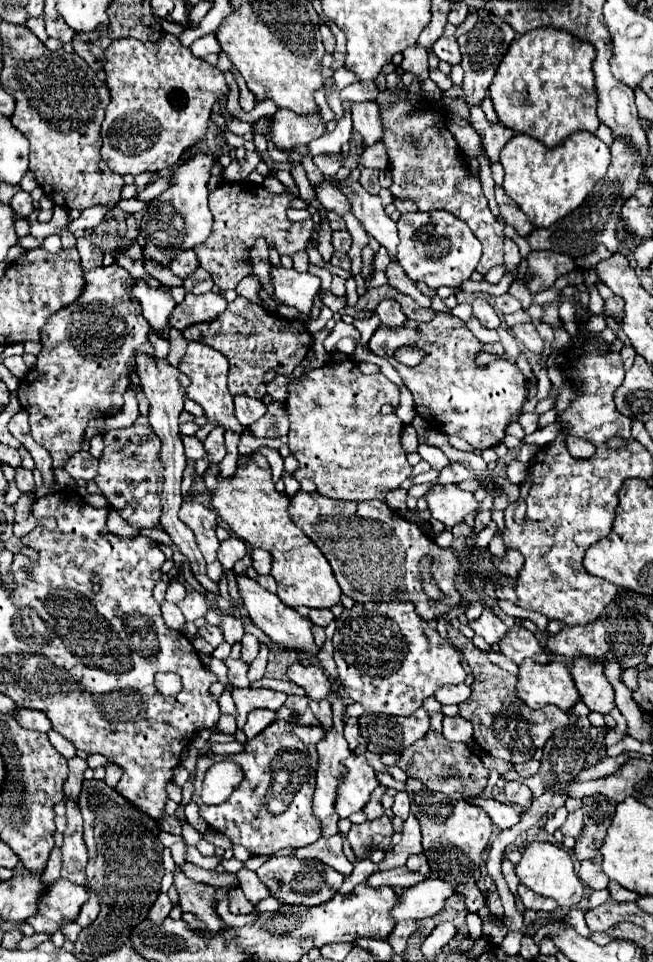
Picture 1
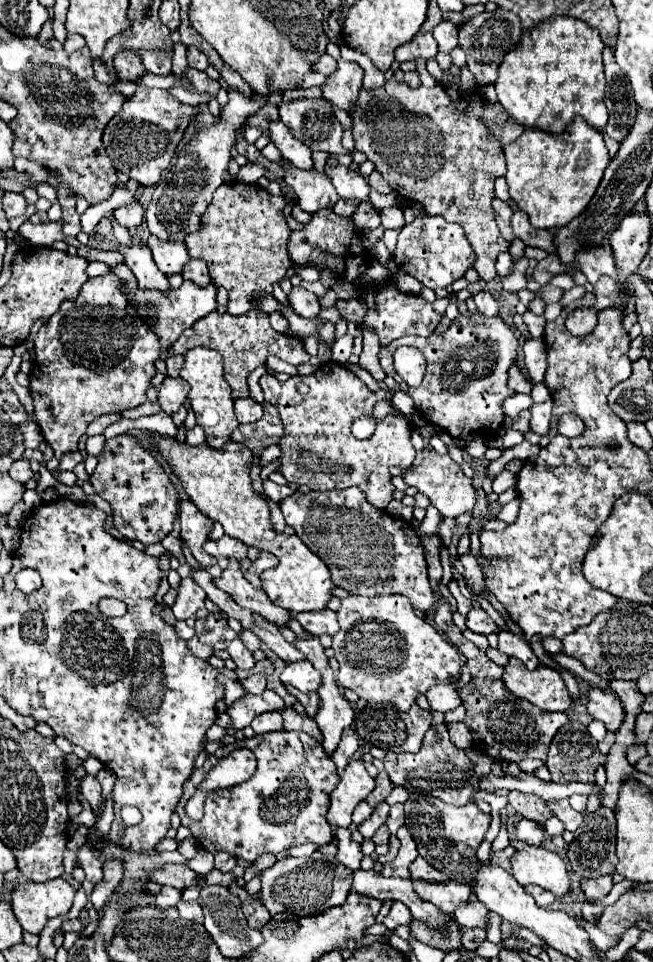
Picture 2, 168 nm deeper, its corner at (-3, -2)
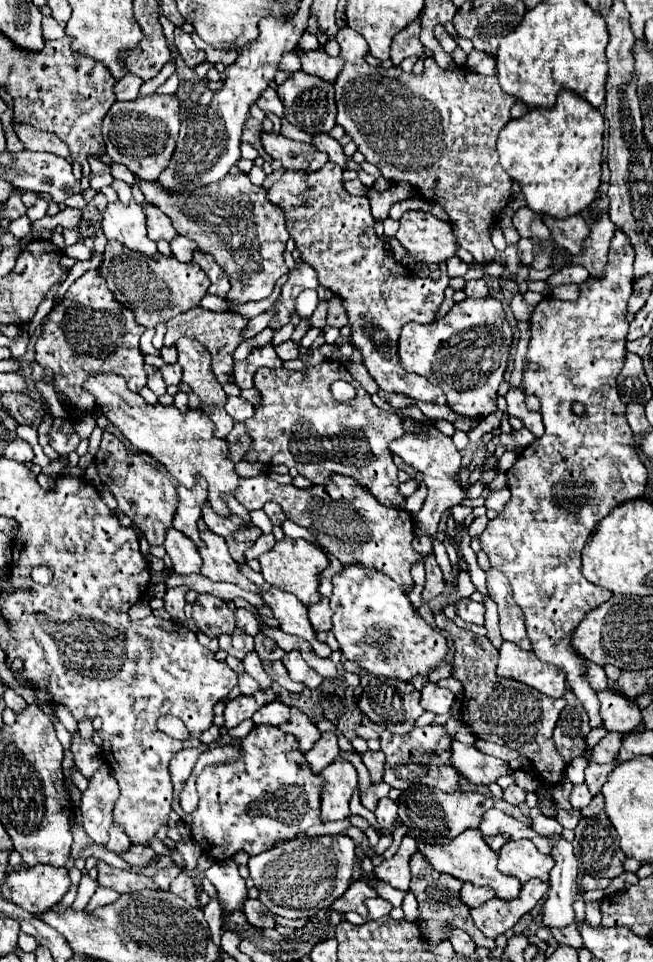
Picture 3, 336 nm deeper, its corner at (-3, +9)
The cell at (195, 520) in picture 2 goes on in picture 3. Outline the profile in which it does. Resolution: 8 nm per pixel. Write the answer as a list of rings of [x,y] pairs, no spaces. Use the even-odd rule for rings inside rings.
[[[200,479],[194,489],[186,489],[184,485],[178,485],[178,509],[174,515],[174,529],[182,531],[188,539],[192,539],[196,543],[196,547],[200,549],[204,545],[204,541],[200,539],[200,531],[196,527],[198,519],[202,517],[202,507],[204,503],[208,503],[208,491],[206,491],[206,483],[204,479]]]

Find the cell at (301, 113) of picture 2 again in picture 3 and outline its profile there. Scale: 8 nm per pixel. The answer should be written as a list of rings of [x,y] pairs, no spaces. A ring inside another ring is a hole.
[[[296,71],[290,79],[286,79],[278,87],[280,101],[284,105],[284,117],[298,129],[310,133],[310,135],[320,135],[320,133],[330,133],[332,127],[336,125],[336,101],[334,101],[334,85],[320,79],[312,77],[304,71]]]

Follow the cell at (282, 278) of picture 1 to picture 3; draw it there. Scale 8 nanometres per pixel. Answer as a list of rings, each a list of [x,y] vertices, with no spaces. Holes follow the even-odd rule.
[[[306,289],[296,299],[296,311],[300,317],[310,317],[310,313],[316,309],[316,305],[318,305],[318,293],[314,289]]]

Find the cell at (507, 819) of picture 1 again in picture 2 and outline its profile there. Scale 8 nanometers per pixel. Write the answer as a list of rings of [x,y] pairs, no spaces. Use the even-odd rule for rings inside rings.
[[[524,818],[520,822],[516,822],[516,836],[518,836],[518,840],[532,844],[532,846],[542,846],[548,840],[548,834],[536,822],[524,820]]]

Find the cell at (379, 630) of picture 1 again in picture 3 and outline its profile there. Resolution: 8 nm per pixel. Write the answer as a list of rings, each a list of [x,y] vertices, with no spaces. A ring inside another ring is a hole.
[[[350,565],[344,567],[340,575],[332,577],[332,585],[334,585],[330,597],[330,607],[334,611],[332,633],[336,635],[340,643],[340,651],[348,661],[358,663],[358,667],[368,671],[372,677],[386,677],[400,681],[410,681],[416,675],[430,675],[444,661],[448,653],[448,639],[442,635],[440,629],[430,627],[420,617],[420,613],[414,609],[408,595],[404,593],[404,589],[398,583],[394,583],[388,575],[376,569]]]

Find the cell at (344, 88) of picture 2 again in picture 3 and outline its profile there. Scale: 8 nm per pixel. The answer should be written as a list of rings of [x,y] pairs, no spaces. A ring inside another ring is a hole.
[[[306,51],[300,55],[302,59],[302,71],[308,75],[316,75],[328,83],[336,83],[336,77],[340,75],[340,69],[344,67],[342,57],[330,57],[324,51]]]

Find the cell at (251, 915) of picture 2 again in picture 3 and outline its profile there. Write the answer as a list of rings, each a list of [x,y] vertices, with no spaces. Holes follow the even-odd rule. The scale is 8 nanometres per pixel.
[[[248,899],[248,901],[244,903],[242,911],[244,911],[244,915],[246,915],[246,919],[248,919],[250,925],[264,927],[264,929],[276,925],[274,915],[268,913],[268,909],[264,909],[264,905],[262,905],[260,899]]]

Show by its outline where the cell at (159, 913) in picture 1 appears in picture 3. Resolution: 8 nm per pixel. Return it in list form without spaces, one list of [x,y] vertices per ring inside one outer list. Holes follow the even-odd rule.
[[[166,867],[166,869],[162,869],[162,871],[158,871],[158,873],[154,875],[154,883],[156,883],[162,891],[168,891],[170,883],[172,883],[178,875],[180,875],[180,867]]]

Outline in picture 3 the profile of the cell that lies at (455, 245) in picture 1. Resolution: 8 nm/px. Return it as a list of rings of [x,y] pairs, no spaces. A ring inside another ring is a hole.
[[[406,211],[396,239],[416,263],[444,263],[458,251],[452,225],[426,211]]]

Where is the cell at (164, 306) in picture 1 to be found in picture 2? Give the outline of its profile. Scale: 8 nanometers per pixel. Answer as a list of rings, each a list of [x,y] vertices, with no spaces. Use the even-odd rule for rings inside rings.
[[[138,236],[132,238],[132,246],[118,246],[118,252],[124,256],[124,264],[132,270],[140,288],[158,288],[168,290],[168,278],[156,268],[148,246],[140,242]]]

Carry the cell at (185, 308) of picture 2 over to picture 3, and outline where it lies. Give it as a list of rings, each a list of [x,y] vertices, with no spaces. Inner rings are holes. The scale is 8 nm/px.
[[[106,243],[100,273],[104,275],[108,289],[116,295],[116,299],[128,309],[132,309],[136,313],[136,321],[144,327],[168,323],[172,317],[198,307],[210,285],[206,273],[196,263],[184,265],[174,257],[164,255],[146,259],[142,253],[130,251],[128,247],[124,249],[124,245],[120,243]]]

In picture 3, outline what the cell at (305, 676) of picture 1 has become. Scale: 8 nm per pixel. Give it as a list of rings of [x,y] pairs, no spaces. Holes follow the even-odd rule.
[[[296,651],[286,653],[286,657],[282,659],[282,663],[286,665],[286,669],[288,669],[288,673],[290,673],[290,679],[292,679],[292,681],[302,681],[308,689],[316,689],[316,687],[320,687],[320,683],[324,681],[324,677],[320,677],[320,675],[300,657],[300,653],[296,653]]]

